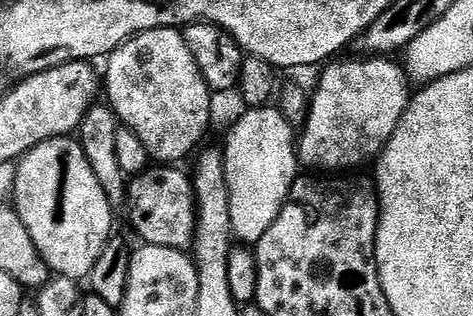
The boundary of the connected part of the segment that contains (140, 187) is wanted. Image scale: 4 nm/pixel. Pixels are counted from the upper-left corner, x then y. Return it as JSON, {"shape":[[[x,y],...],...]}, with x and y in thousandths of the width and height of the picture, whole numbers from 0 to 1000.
{"shape":[[[317,528],[307,544],[279,563],[268,585],[268,665],[273,661],[273,687],[281,696],[281,725],[300,753],[296,756],[309,775],[334,775],[336,782],[362,782],[364,788],[381,788],[400,794],[410,785],[419,753],[419,687],[416,687],[416,620],[408,614],[408,579],[397,544],[389,547],[383,528]]]}

